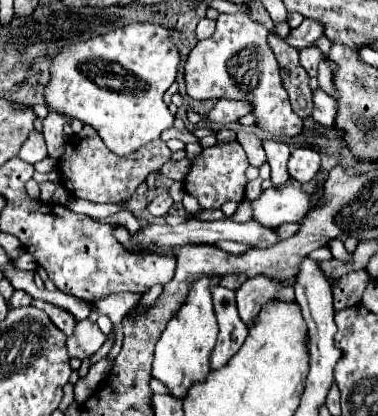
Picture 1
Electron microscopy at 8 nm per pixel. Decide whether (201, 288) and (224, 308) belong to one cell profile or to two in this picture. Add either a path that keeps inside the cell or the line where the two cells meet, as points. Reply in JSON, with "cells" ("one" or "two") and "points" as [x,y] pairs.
{"cells":"two","points":[[212,287],[212,299],[219,329],[216,346],[210,355],[210,367],[212,369]]}

